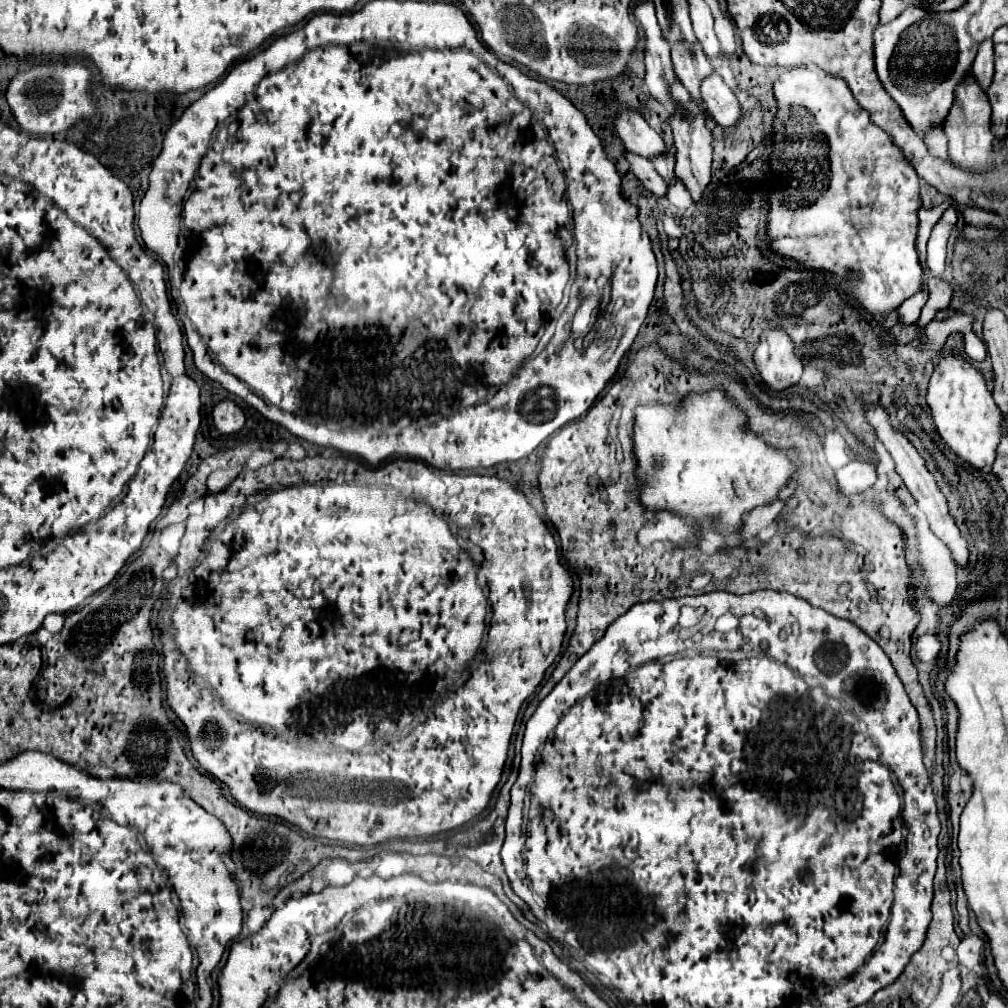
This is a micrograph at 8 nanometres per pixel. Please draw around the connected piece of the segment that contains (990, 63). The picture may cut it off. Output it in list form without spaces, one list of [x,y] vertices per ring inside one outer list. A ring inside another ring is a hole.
[[[986,39],[986,41],[980,43],[976,59],[972,63],[972,75],[976,77],[978,85],[984,91],[992,83],[992,73],[994,73],[994,57],[992,57],[992,53],[994,53],[994,43],[992,43],[992,39]]]

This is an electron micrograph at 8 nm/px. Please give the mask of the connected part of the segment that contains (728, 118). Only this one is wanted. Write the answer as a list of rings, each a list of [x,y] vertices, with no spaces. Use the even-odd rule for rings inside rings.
[[[710,75],[702,81],[702,99],[704,105],[708,107],[708,111],[712,113],[712,117],[716,117],[716,121],[722,127],[736,127],[742,121],[742,109],[740,103],[736,99],[736,95],[732,93],[732,89],[722,81],[720,75]]]

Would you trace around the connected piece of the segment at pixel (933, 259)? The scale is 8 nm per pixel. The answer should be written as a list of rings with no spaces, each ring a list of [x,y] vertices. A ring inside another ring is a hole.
[[[956,205],[952,209],[948,209],[942,219],[936,223],[932,237],[928,241],[928,269],[934,277],[941,277],[944,273],[944,261],[946,261],[946,243],[948,237],[958,221],[958,215],[962,211],[968,209],[970,205]]]

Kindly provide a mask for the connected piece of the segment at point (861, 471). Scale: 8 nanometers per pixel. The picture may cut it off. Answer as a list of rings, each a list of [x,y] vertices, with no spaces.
[[[862,459],[850,461],[846,467],[838,469],[836,473],[840,491],[846,495],[854,495],[874,487],[874,483],[878,481],[876,467],[878,467],[876,461],[862,461]]]

